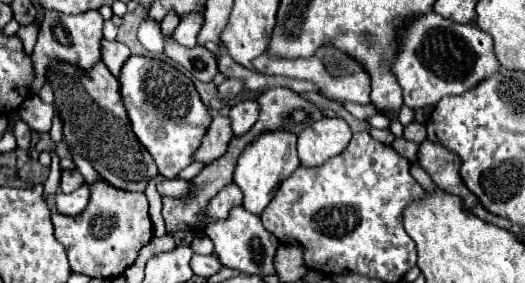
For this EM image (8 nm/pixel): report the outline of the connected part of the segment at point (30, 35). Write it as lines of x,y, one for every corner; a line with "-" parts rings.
34,23
28,25
28,27
20,27
20,29
18,29
18,37
20,37
22,43
24,43
24,51
30,55
32,49
34,49
36,37
38,37
38,27
34,27

